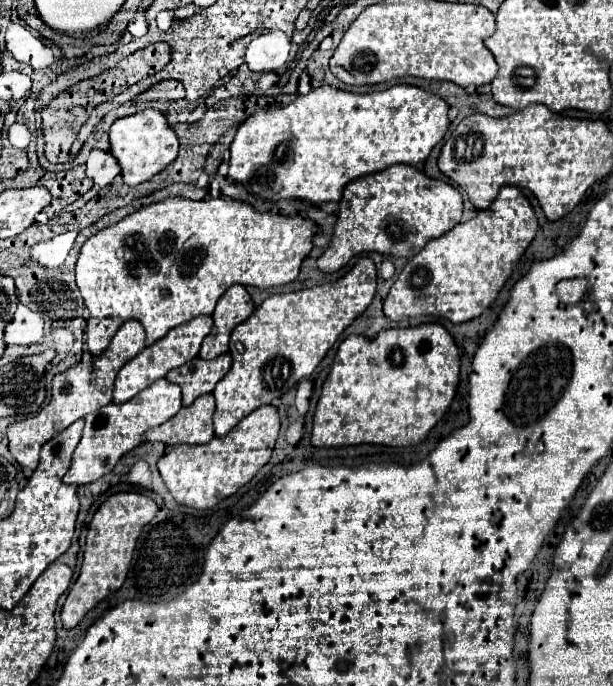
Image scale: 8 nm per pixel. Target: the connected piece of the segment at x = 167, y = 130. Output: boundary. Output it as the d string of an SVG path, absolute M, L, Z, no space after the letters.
M145 109L135 115L117 119L111 125L109 141L111 141L111 153L119 161L121 175L127 185L145 183L147 179L163 171L169 163L173 163L179 151L179 139L159 109Z

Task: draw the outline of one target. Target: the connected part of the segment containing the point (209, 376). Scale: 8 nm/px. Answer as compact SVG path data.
M229 353L213 361L195 357L193 361L187 361L185 365L171 369L165 379L171 383L177 383L183 391L183 405L191 405L203 393L211 393L217 381L221 381L223 375L229 371L229 367L231 367Z

